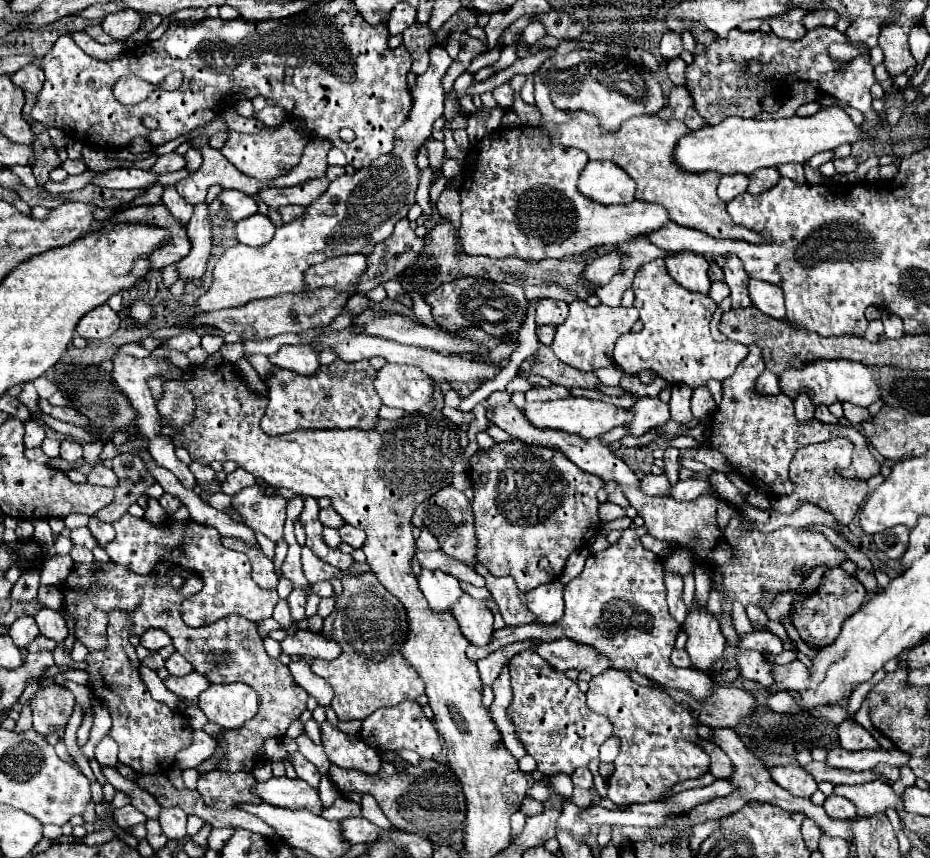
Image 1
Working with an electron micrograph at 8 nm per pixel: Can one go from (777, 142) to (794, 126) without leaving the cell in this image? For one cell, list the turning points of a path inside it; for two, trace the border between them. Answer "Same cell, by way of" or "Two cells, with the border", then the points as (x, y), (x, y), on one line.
Same cell, by way of (786, 135)

